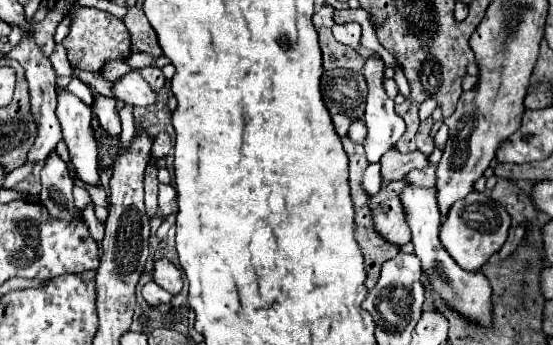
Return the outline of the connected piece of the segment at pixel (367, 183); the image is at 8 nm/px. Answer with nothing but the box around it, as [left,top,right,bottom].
[361,163,381,195]

